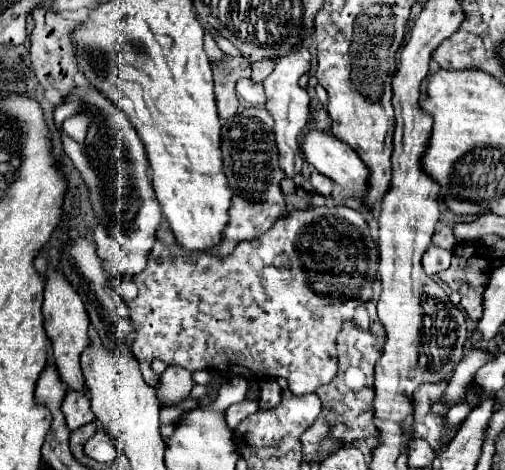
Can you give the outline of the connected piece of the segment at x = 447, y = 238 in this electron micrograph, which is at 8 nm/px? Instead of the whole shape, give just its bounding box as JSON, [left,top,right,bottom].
[432,223,458,251]

